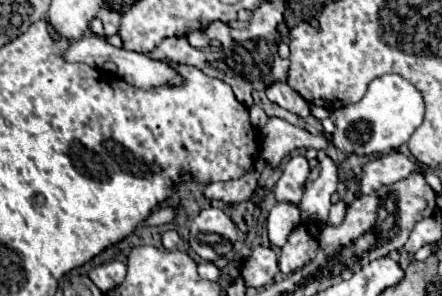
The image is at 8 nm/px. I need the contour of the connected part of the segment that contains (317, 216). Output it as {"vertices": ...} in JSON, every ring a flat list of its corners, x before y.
{"vertices":[[320,158,308,176,304,196,300,200,302,222,316,222,320,228,326,226,328,210,332,206,331,196,337,191,338,184,338,168,332,158]]}

